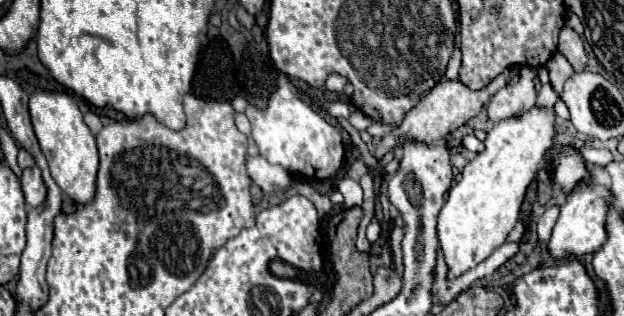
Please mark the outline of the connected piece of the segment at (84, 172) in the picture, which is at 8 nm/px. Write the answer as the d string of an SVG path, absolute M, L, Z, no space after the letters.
M36 91L28 99L28 111L36 139L44 157L48 159L50 173L58 187L68 193L72 201L90 203L90 199L94 199L94 179L98 173L98 149L94 135L82 119L76 99L70 93Z

